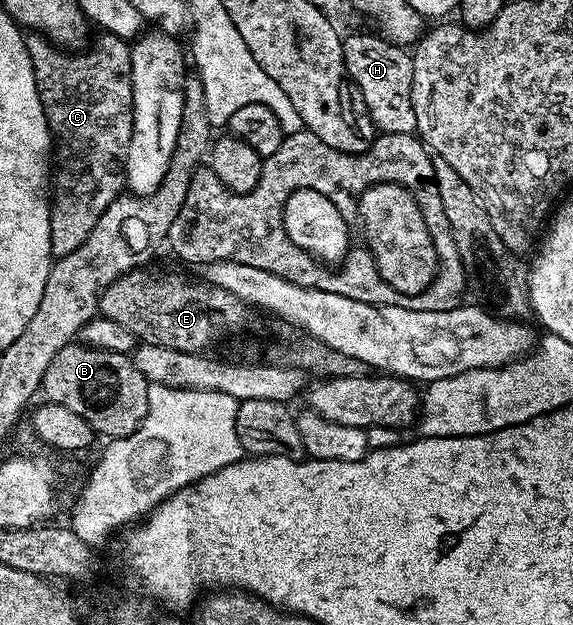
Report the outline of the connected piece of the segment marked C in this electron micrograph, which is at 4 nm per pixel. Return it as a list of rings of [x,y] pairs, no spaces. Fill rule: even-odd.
[[[32,33],[27,36],[30,61],[34,65],[34,77],[38,85],[38,97],[42,101],[42,109],[46,113],[46,121],[52,131],[54,182],[50,187],[50,202],[52,205],[50,209],[50,249],[53,256],[56,257],[66,253],[74,253],[74,249],[78,249],[78,245],[82,245],[82,241],[86,241],[86,237],[90,237],[90,229],[94,229],[94,225],[98,225],[98,217],[102,217],[102,213],[106,213],[108,206],[120,196],[126,187],[124,162],[128,156],[130,137],[132,136],[132,48],[129,40],[119,39],[117,35],[104,33],[99,37],[101,39],[96,44],[93,42],[87,49],[81,50],[79,53],[69,53],[67,50],[57,47],[47,35]]]

